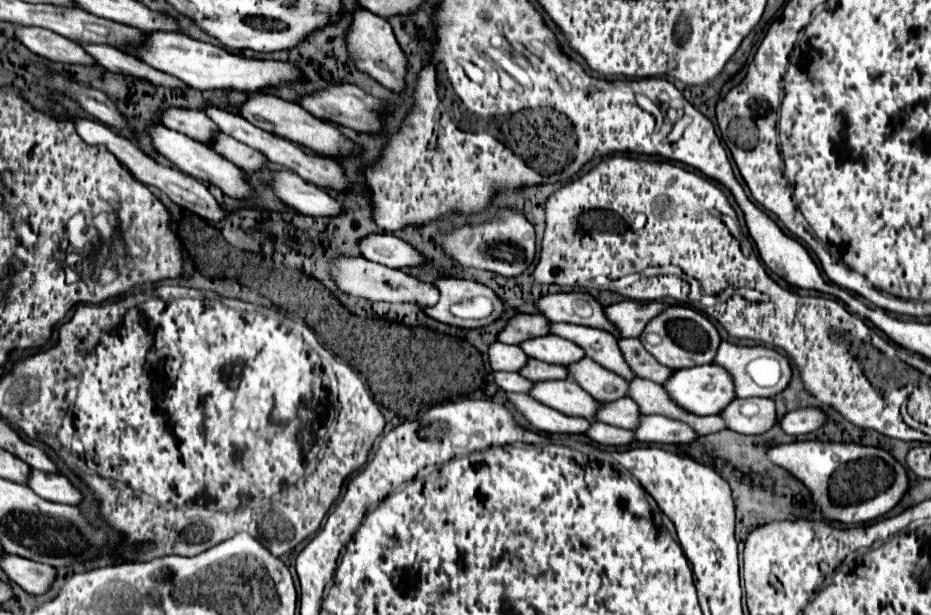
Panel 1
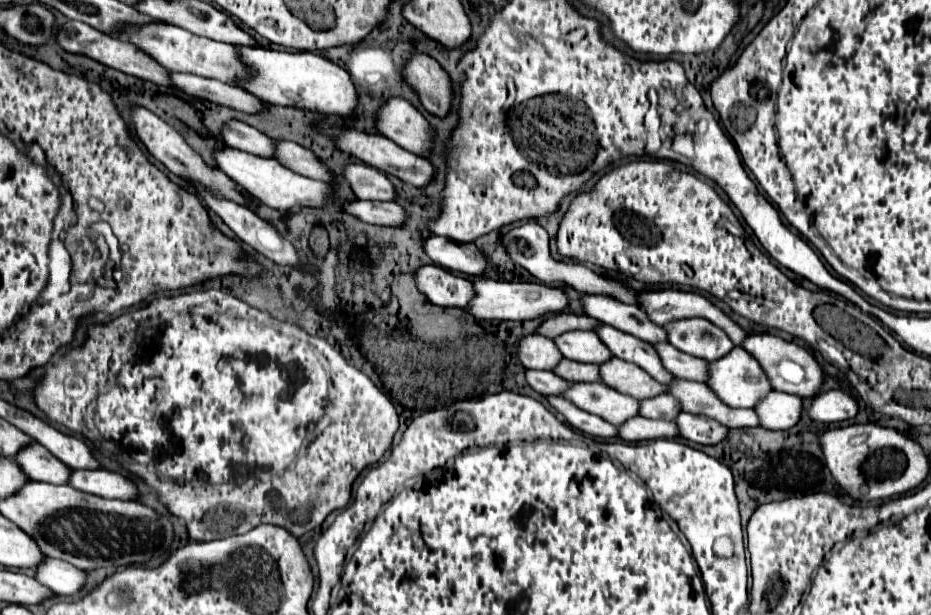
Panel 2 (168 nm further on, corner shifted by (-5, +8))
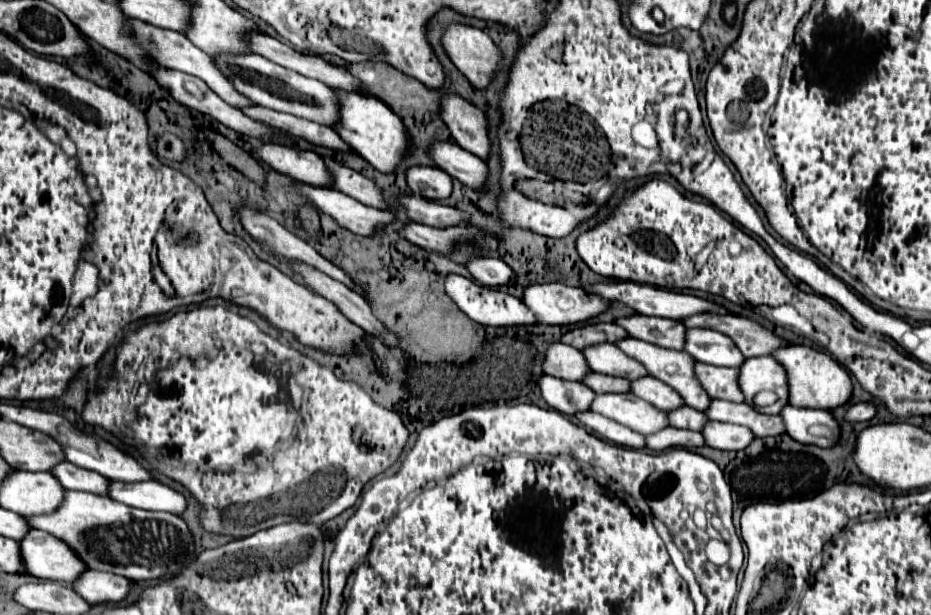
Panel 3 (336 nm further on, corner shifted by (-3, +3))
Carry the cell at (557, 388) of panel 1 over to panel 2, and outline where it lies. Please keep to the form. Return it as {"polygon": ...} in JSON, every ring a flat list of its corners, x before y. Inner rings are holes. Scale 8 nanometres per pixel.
{"polygon":[[604,382,570,384,568,394,564,394,564,398,570,398,576,406,580,406,586,412,596,414,616,426,638,416,638,412,640,412,640,402,636,398,616,392,614,388,606,386]]}

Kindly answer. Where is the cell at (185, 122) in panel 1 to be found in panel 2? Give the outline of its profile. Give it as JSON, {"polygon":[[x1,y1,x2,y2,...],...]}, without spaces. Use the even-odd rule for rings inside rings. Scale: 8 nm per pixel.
{"polygon":[[230,120,224,130,222,138,230,148,238,148,242,152,262,156,262,158,274,158,276,154,276,140,268,138,260,130,240,122,240,120]]}

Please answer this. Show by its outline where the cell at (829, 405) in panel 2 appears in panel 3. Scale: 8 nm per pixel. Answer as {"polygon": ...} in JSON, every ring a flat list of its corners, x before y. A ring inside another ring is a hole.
{"polygon":[[856,403,846,409,842,421,868,421,874,417,874,413,876,413,874,403]]}

